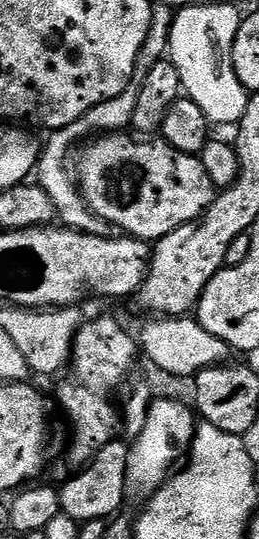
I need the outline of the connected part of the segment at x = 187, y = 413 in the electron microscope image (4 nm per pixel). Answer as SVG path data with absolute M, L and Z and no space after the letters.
M152 400L145 427L129 449L127 492L132 498L150 499L169 480L176 466L190 454L191 442L195 440L197 417L192 406L187 405L179 401Z

